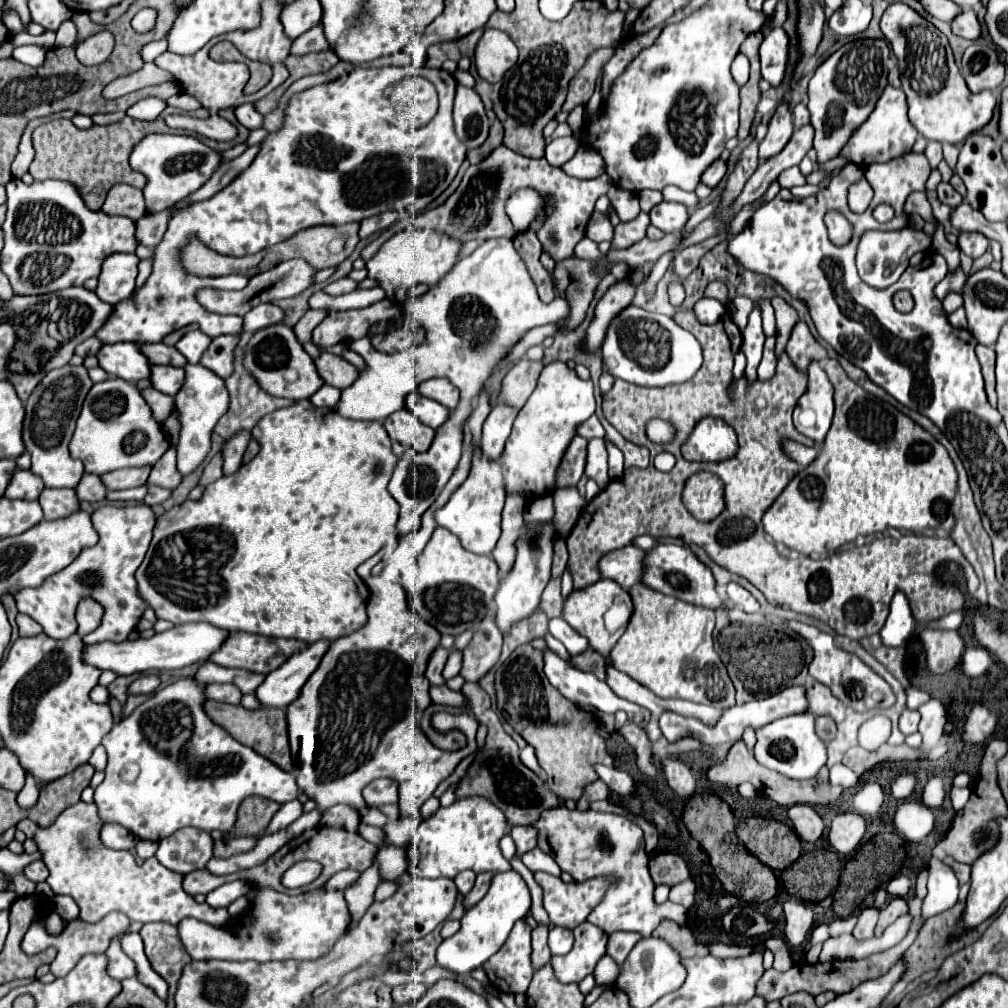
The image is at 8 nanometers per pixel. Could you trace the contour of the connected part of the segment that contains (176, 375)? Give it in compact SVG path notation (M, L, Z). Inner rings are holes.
M154 365L150 381L152 381L154 389L174 397L178 393L178 389L182 389L184 373L182 373L182 369L176 369L170 365Z

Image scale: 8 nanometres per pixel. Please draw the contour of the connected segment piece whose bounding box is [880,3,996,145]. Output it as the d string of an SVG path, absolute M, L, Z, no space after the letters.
M894 3L884 11L880 29L898 57L902 91L908 99L908 117L920 135L932 141L956 145L992 119L996 107L994 93L982 91L976 95L968 89L954 63L952 49L948 47L948 41L940 29L936 29L906 3Z

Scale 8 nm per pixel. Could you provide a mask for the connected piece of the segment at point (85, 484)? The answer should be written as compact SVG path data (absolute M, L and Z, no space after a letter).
M86 473L82 477L82 481L78 483L76 487L76 493L82 501L90 501L90 503L102 503L106 501L106 485L102 485L102 477L100 475L92 475L92 473Z

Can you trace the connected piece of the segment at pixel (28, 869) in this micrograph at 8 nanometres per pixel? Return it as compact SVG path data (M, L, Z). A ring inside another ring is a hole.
M34 861L34 863L30 863L30 865L24 867L24 875L26 875L30 881L40 883L40 881L44 881L44 879L48 877L48 873L46 873L46 865L44 865L42 861Z

